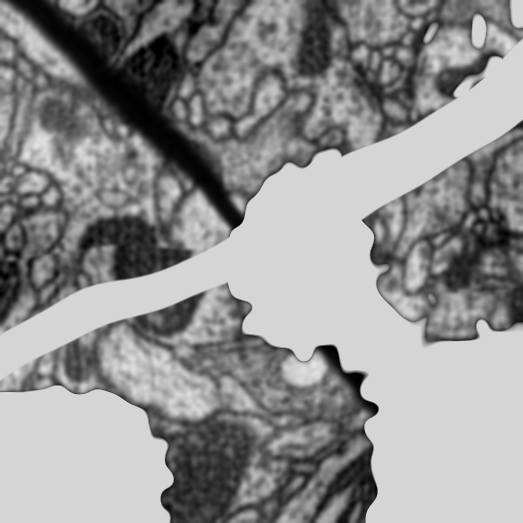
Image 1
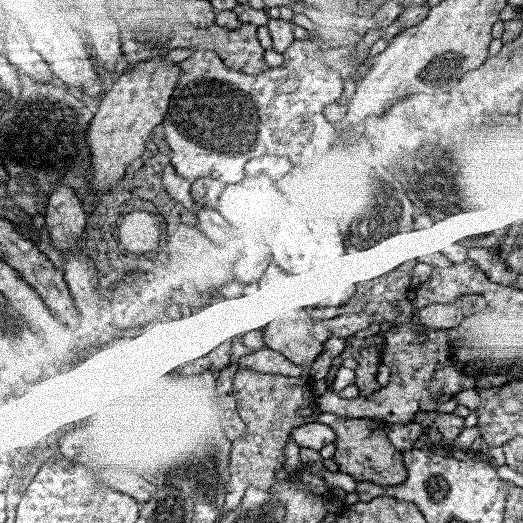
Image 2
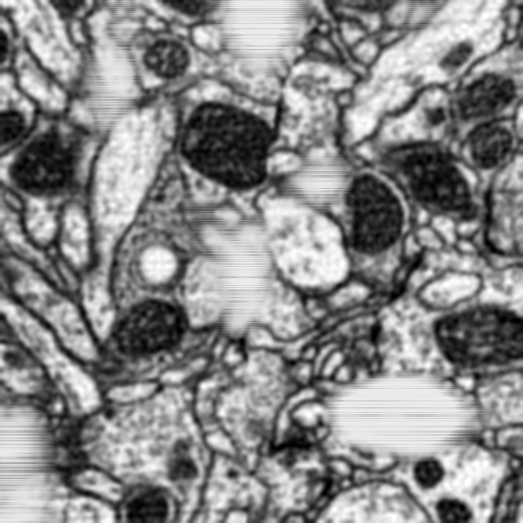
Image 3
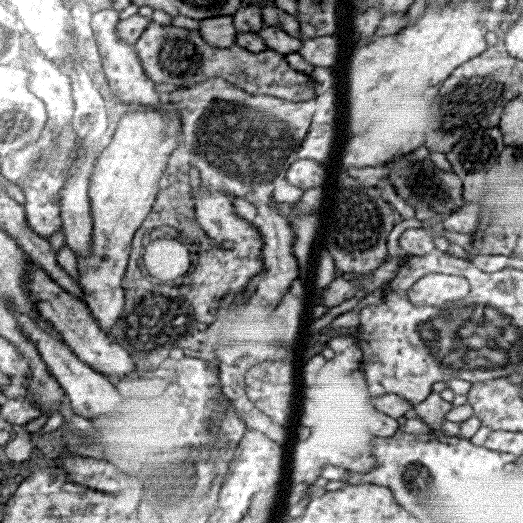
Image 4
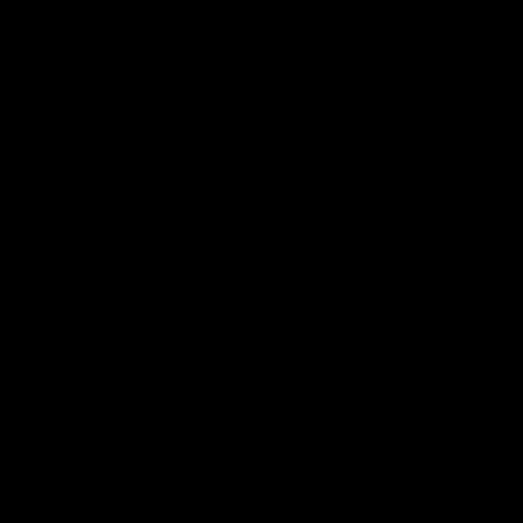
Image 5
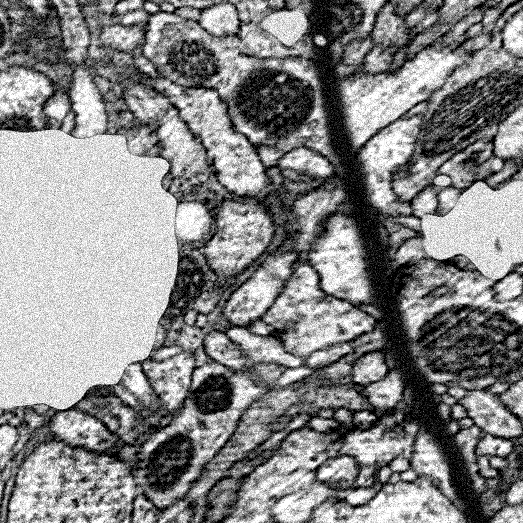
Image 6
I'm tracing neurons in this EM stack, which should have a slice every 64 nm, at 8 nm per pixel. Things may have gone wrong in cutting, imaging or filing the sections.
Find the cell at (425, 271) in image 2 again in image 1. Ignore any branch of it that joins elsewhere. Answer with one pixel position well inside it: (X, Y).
(221, 125)

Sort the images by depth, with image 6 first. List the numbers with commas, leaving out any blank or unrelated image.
6, 4, 3, 2, 1

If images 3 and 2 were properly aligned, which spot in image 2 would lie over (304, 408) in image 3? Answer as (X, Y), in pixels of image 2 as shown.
(314, 428)

